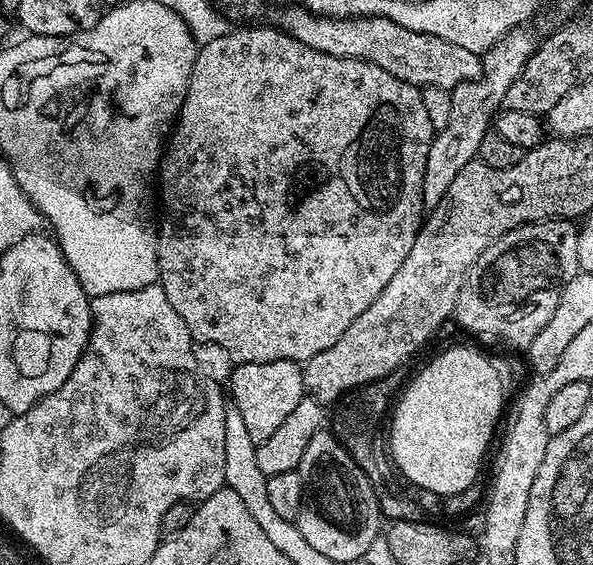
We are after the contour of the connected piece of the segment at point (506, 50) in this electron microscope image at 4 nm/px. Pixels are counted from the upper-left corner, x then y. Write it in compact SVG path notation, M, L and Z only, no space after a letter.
M516 29L512 31L510 35L500 39L490 51L482 56L483 74L481 78L474 79L473 81L465 81L451 91L453 113L449 116L449 125L445 125L445 129L436 134L435 140L432 141L431 148L429 149L427 168L425 169L425 177L423 178L424 208L432 209L438 205L441 197L445 197L445 193L449 193L449 185L453 185L457 173L461 173L461 169L465 169L465 165L476 162L479 150L481 149L481 141L487 136L488 131L492 130L493 120L497 112L502 108L503 98L509 89L509 85L513 85L513 81L517 81L517 77L525 69L529 57L534 53L537 46L536 40L531 40L523 31L525 30Z

